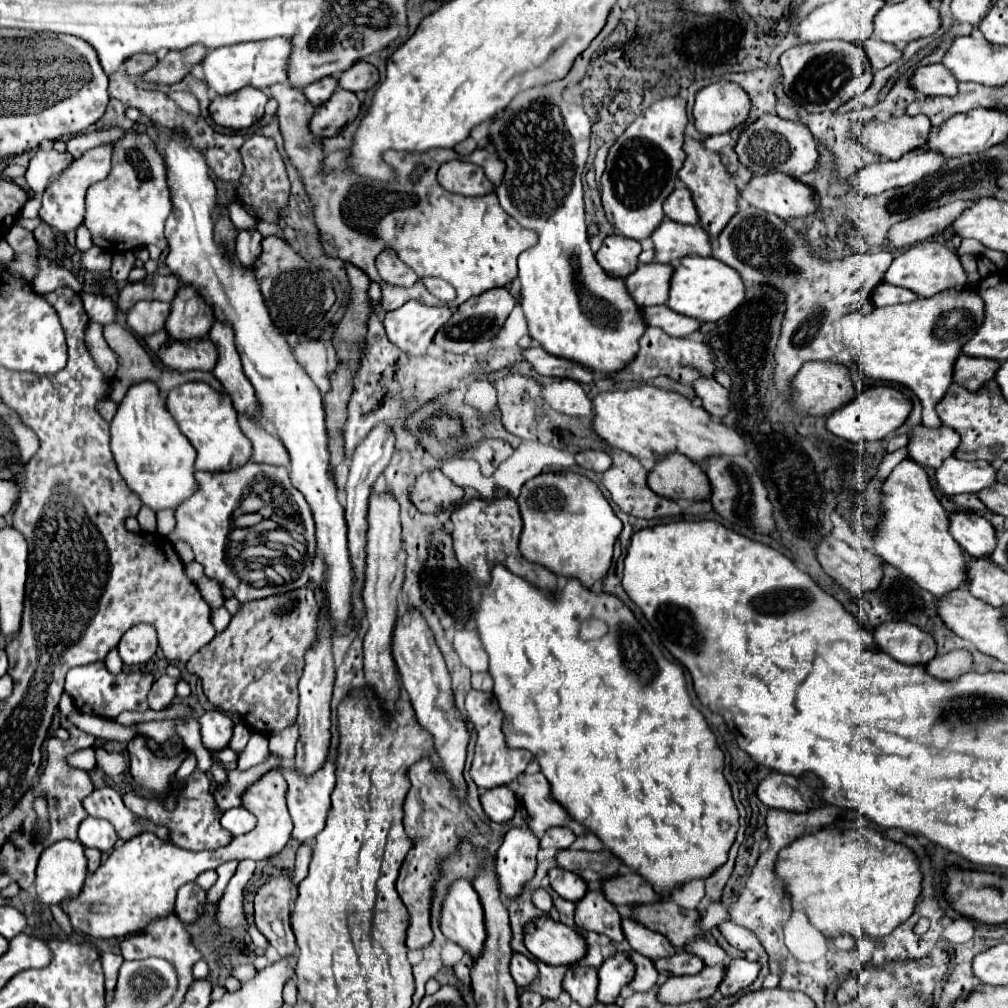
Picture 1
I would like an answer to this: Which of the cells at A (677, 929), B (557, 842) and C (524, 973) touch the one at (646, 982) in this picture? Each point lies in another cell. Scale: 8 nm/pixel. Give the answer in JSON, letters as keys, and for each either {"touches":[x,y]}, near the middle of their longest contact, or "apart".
{"A":"apart","B":"apart","C":"apart"}

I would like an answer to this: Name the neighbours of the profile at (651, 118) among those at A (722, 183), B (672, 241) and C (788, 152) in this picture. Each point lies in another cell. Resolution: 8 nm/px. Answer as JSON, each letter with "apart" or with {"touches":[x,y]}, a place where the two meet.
{"A":{"touches":[683,161]},"B":{"touches":[657,226]},"C":"apart"}

